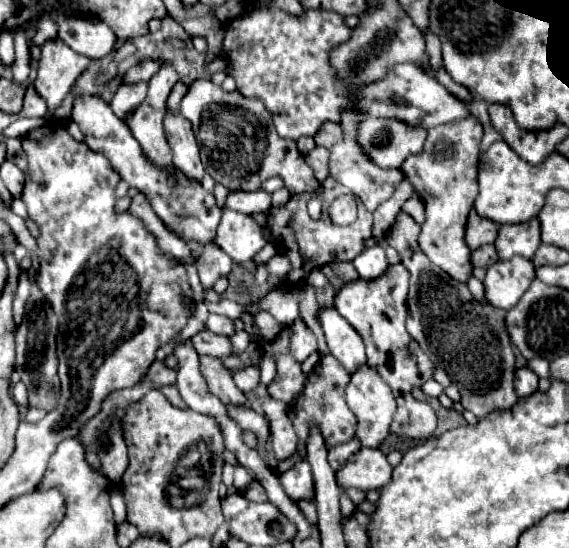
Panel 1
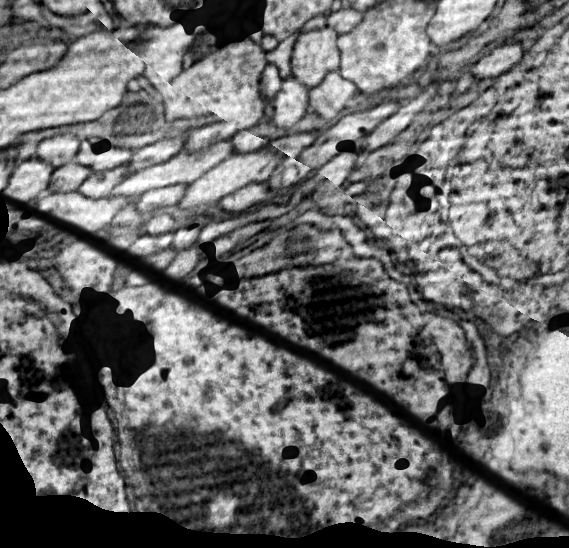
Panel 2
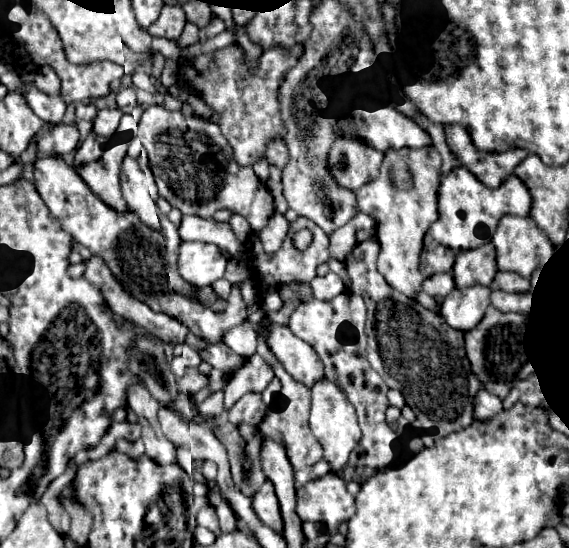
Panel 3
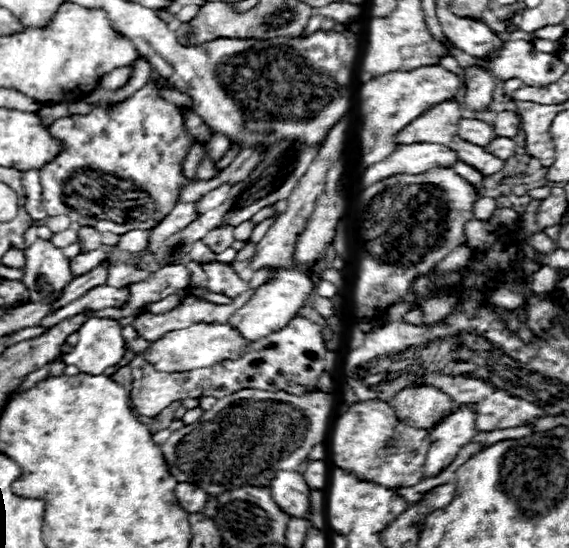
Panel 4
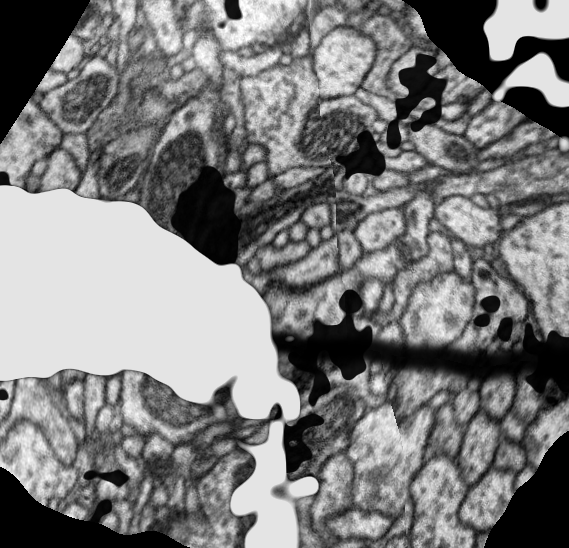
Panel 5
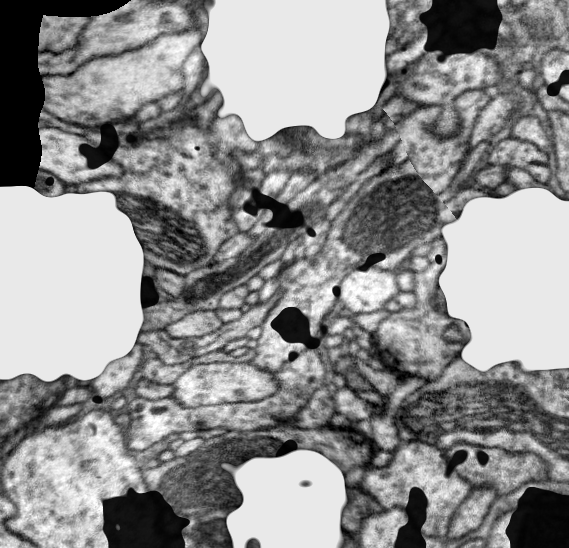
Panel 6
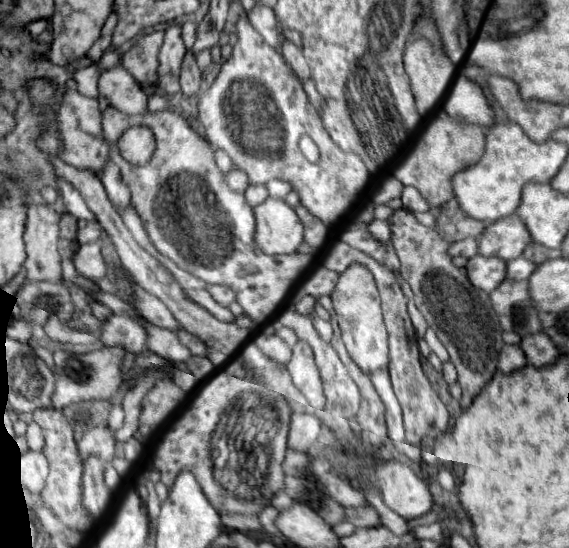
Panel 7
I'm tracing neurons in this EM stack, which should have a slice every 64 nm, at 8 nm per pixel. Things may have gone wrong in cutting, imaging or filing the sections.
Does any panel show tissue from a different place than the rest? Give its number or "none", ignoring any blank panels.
2

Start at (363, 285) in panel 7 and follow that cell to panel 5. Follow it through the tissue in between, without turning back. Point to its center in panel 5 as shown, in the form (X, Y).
(434, 315)

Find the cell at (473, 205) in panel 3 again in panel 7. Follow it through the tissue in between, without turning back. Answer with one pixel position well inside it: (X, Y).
(490, 190)

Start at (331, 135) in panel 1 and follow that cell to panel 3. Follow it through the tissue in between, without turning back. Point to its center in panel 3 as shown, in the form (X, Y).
(277, 154)

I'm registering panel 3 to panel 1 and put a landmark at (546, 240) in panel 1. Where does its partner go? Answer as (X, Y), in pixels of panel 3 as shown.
(504, 264)

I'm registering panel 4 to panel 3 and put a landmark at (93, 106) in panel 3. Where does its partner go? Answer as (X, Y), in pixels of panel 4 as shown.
(510, 132)

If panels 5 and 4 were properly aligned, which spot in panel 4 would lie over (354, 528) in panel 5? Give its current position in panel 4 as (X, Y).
(453, 447)

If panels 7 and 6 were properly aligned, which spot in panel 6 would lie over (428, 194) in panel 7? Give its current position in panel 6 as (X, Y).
(384, 480)

